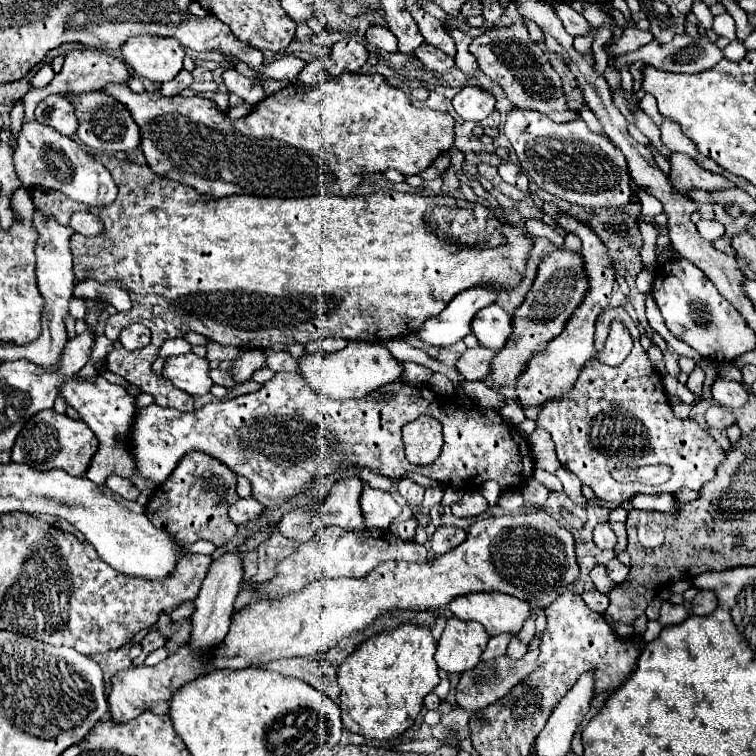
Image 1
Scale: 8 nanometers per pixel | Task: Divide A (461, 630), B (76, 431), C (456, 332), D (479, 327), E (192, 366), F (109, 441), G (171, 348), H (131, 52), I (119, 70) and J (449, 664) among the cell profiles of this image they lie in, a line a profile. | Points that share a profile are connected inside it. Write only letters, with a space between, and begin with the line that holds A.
A J
B
C
D
E
F
G
H
I

